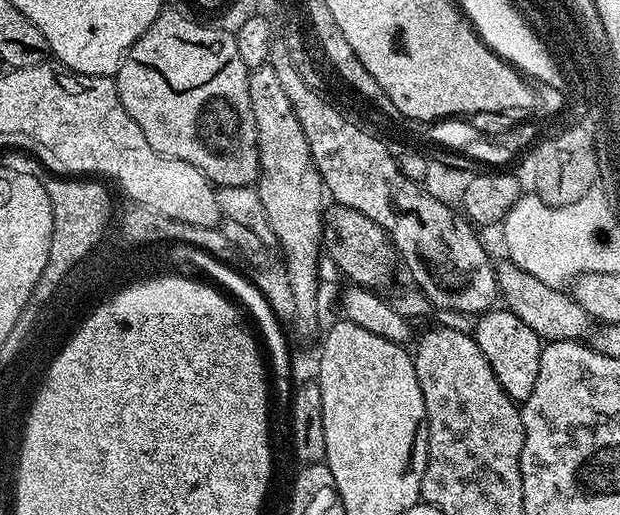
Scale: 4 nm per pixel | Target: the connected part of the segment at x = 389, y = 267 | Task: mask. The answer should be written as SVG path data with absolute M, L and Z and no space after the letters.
M330 205L325 208L322 217L322 242L325 254L330 254L330 259L342 270L342 275L353 286L369 287L371 289L383 289L390 283L390 274L394 271L394 259L396 263L396 252L389 235L372 217L364 217L364 213L356 213L356 209L348 209L337 205Z

